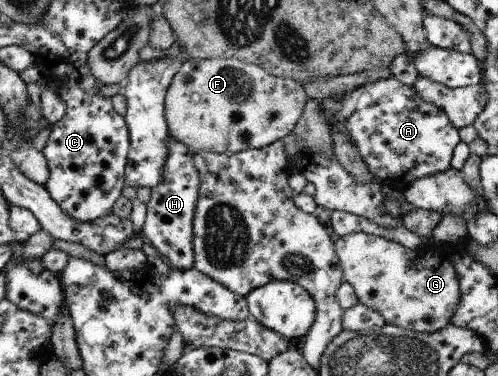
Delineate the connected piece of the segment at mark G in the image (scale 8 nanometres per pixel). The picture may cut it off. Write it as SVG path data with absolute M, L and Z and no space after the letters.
M366 233L341 236L335 242L344 280L352 285L359 303L379 312L386 324L416 333L437 332L451 323L451 316L461 300L457 272L451 264L452 254L459 246L406 249Z

